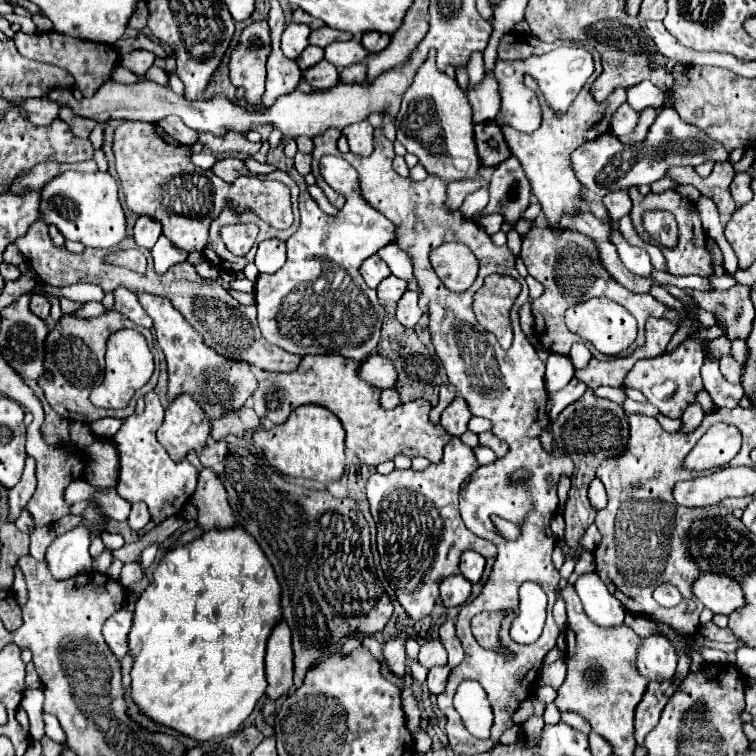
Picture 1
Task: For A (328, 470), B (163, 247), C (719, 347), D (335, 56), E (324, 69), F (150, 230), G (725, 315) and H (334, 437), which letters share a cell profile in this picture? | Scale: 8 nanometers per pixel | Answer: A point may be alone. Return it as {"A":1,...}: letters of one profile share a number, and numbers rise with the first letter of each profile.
{"A":1,"B":2,"C":3,"D":4,"E":5,"F":6,"G":7,"H":1}

